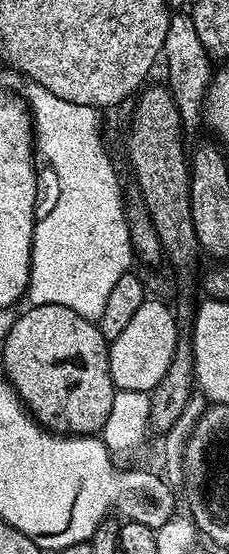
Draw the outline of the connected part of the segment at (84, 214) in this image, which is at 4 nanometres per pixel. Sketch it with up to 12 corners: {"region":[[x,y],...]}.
{"region":[[30,84],[58,199],[25,297],[96,320],[136,258],[103,115]]}

